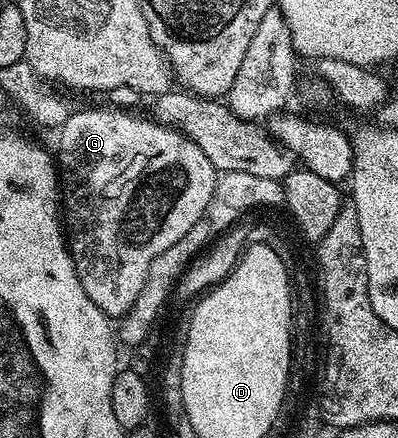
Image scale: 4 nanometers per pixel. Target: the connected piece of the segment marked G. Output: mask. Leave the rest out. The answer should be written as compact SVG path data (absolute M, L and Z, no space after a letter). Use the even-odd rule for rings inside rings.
M83 109L72 112L71 117L62 125L59 134L59 157L57 153L57 165L61 170L61 217L65 222L65 240L71 251L71 258L75 264L77 275L81 279L81 287L85 287L85 295L97 303L97 307L109 319L121 319L137 303L137 295L141 295L141 287L145 287L145 279L149 275L149 263L165 251L165 247L173 247L197 219L201 219L210 209L207 209L216 200L216 180L217 170L213 163L183 133L178 133L175 129L170 129L160 125L154 119L148 119L146 116L134 117L131 113L122 113L119 109Z

